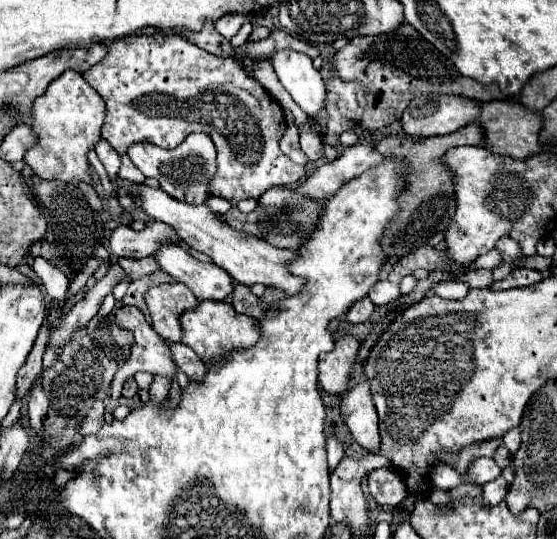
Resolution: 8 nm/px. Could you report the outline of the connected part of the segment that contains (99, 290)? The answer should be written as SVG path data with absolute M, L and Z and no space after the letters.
M112 263L110 265L110 271L104 279L100 279L88 293L82 301L78 301L64 317L60 317L60 325L52 331L50 335L50 345L46 347L46 353L44 353L44 369L48 369L54 359L58 357L58 351L64 347L66 339L72 337L72 333L78 329L78 327L84 327L100 309L104 297L114 289L114 285L122 279L128 279L128 275L120 269L118 263Z

